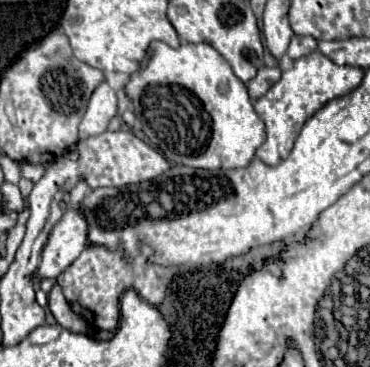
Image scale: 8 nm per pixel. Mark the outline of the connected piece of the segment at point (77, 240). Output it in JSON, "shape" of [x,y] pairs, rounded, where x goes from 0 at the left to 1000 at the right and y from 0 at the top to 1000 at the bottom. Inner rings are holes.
{"shape":[[[219,564],[186,569],[154,602],[132,640],[132,662],[116,678],[116,706],[100,733],[100,755],[154,760],[230,678],[235,668],[241,608],[230,608],[230,586],[219,586]]]}

